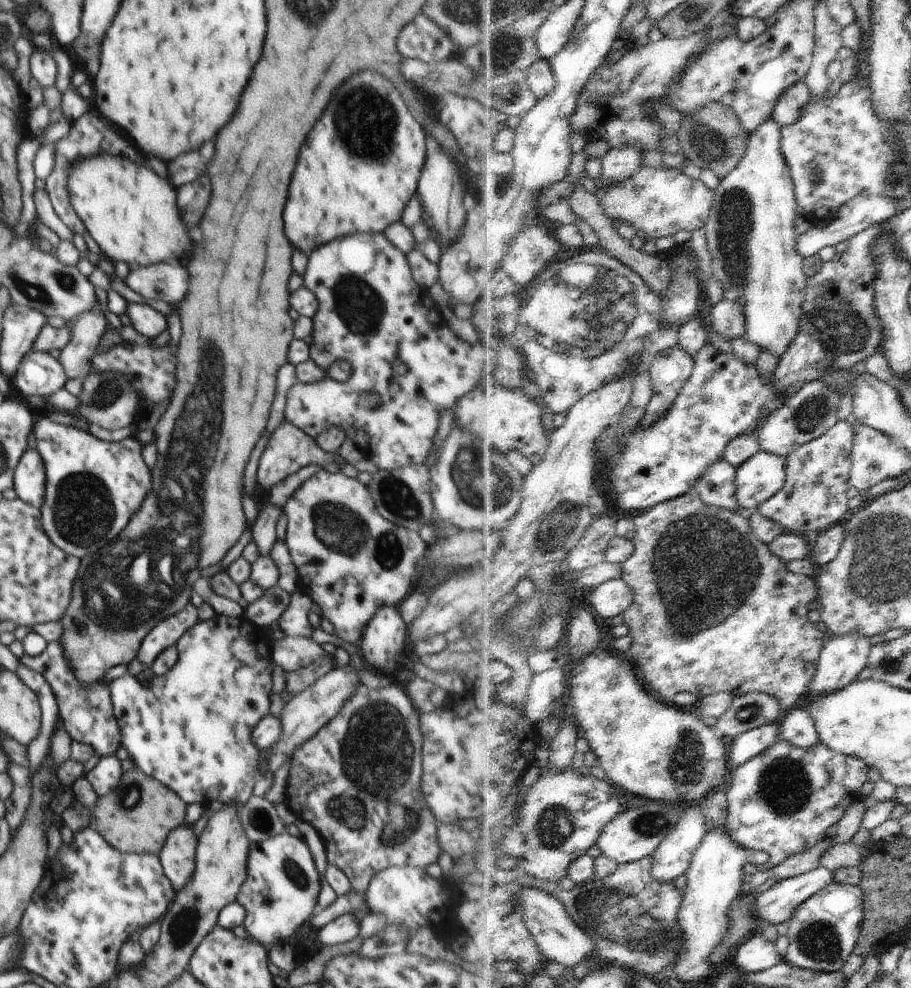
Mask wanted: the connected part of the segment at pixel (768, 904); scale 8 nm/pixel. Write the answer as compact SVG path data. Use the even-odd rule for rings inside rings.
M821 866L818 870L779 882L767 891L761 890L758 898L760 918L772 924L791 921L796 911L806 901L832 884L834 878L836 872Z

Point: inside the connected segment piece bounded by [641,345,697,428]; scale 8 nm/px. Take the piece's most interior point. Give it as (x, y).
(672, 371)

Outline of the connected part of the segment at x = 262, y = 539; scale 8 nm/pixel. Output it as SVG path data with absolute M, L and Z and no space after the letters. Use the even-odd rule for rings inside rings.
M264 506L257 514L255 524L250 528L252 540L257 544L260 556L270 556L272 546L276 544L276 522L283 511L276 506Z

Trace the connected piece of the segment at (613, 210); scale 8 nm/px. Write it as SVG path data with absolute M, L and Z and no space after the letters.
M647 166L634 174L622 186L612 186L608 192L602 188L596 196L602 201L606 214L617 221L628 222L637 230L644 230L654 240L678 234L681 230L696 232L705 228L716 200L715 190L710 190L702 180L670 180L672 172Z

